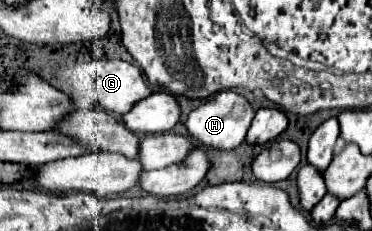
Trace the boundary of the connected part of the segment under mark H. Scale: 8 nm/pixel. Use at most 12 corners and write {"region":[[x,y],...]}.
{"region":[[237,92],[187,116],[187,132],[209,148],[237,148],[253,120]]}

